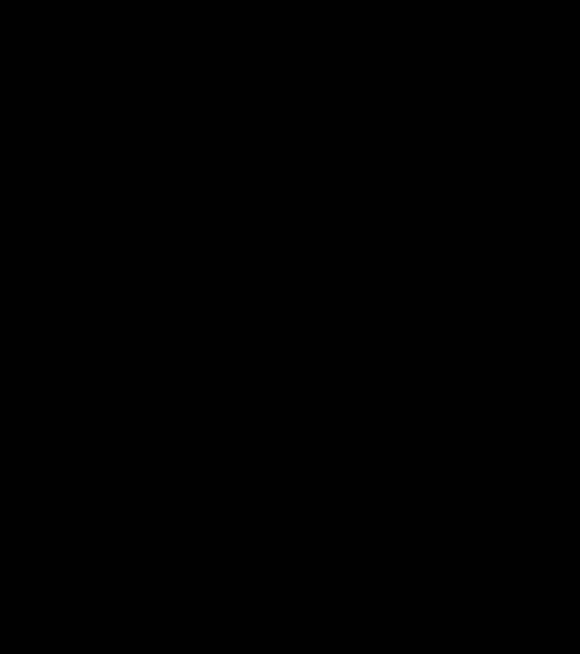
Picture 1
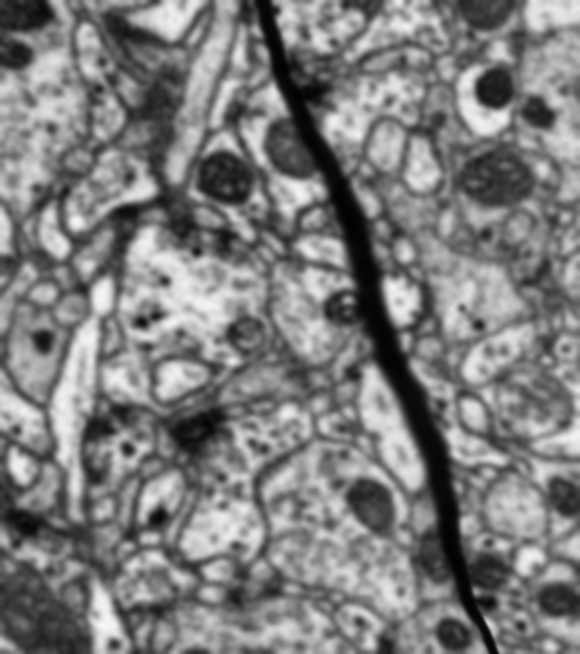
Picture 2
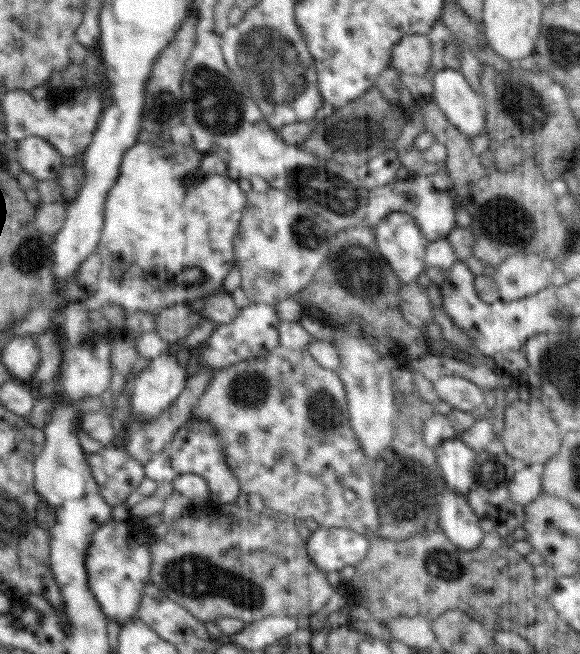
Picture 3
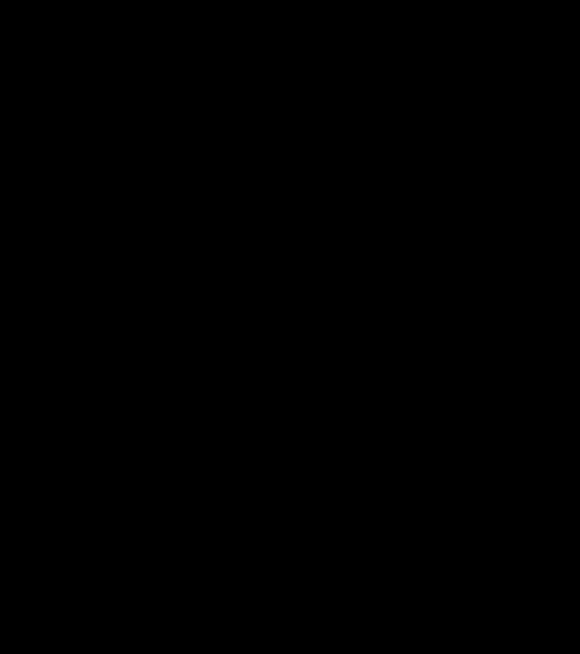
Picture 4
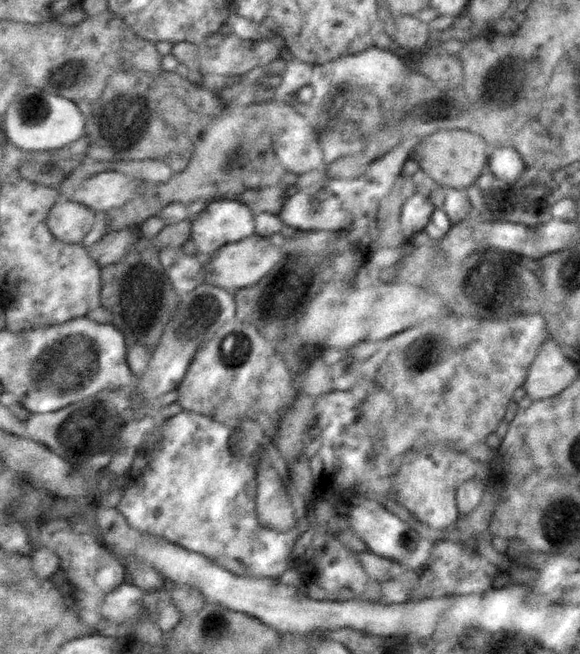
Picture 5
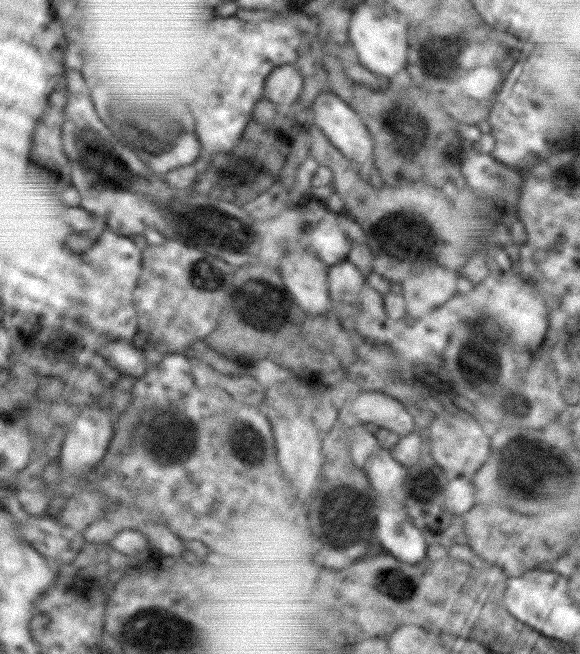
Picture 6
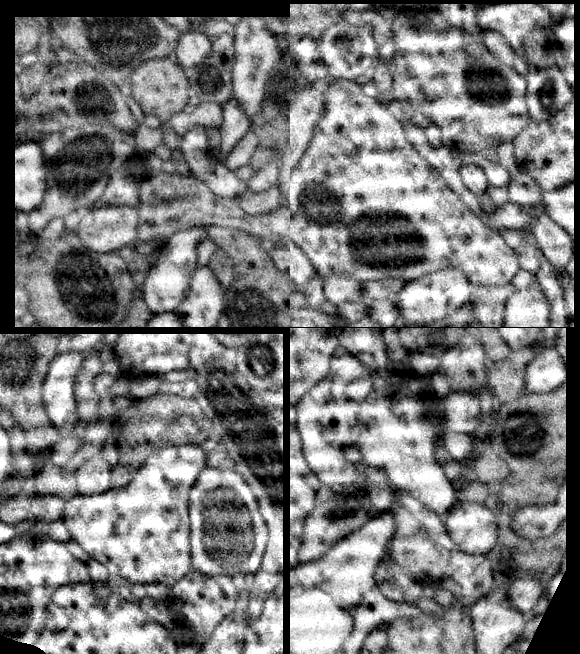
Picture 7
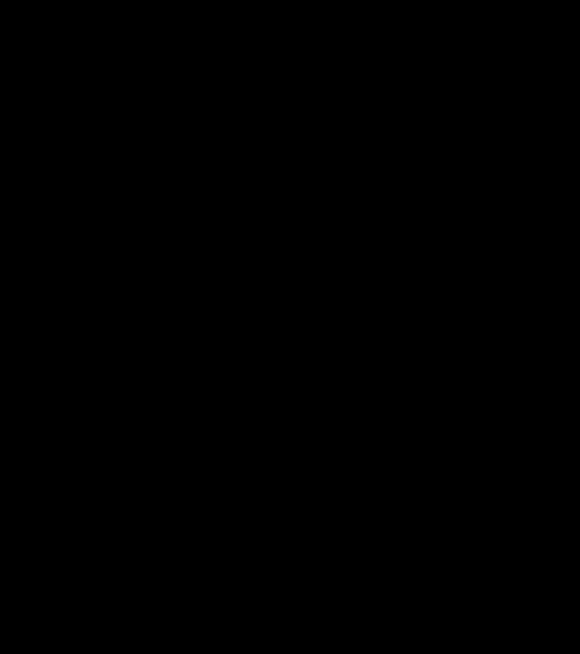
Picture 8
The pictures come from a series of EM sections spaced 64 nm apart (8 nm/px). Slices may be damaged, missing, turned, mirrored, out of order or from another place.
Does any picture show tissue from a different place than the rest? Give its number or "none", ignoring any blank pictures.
none

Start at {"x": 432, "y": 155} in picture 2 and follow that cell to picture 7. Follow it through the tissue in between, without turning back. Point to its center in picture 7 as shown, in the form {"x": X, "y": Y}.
{"x": 58, "y": 396}

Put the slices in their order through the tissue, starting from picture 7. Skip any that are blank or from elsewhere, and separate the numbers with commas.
7, 6, 3, 5, 2

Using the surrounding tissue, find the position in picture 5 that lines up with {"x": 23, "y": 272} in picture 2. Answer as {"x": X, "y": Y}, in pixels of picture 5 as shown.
{"x": 143, "y": 633}

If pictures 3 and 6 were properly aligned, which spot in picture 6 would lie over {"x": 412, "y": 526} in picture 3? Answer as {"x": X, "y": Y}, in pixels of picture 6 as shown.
{"x": 355, "y": 550}

